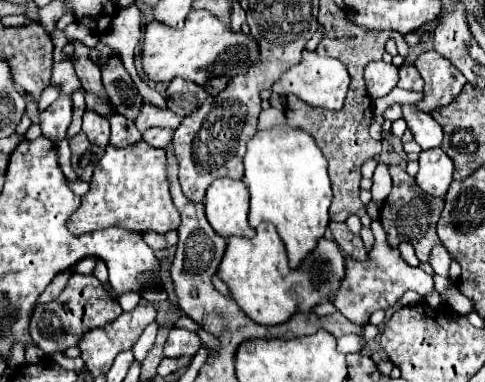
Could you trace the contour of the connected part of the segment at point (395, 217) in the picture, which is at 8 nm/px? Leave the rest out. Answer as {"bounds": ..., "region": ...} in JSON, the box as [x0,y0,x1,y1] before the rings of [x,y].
{"bounds":[380,166,444,262],"region":[[[388,166],[388,172],[392,176],[392,192],[390,196],[384,200],[384,204],[380,206],[380,222],[386,230],[386,236],[388,236],[388,244],[392,248],[396,248],[400,242],[410,242],[416,250],[416,256],[420,262],[428,262],[430,258],[430,252],[434,246],[442,244],[438,234],[436,234],[436,222],[442,214],[442,208],[444,208],[444,198],[432,198],[428,194],[424,194],[418,186],[416,186],[416,180],[406,172],[402,170],[400,166]]]}

